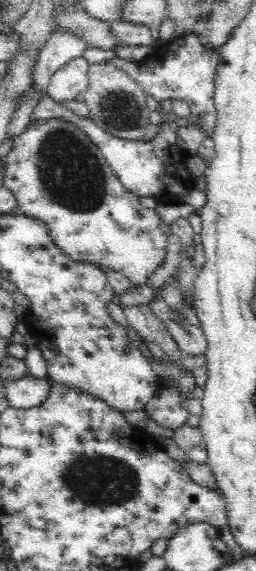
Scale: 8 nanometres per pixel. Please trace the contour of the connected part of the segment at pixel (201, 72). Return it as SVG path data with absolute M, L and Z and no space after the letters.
M194 33L184 36L181 46L171 44L171 48L165 52L166 60L161 60L161 48L157 44L142 61L131 62L115 57L107 60L107 63L113 63L115 67L127 71L141 89L152 95L159 104L165 100L183 100L190 108L190 115L187 117L189 125L200 128L209 137L216 125L216 110L212 98L220 48L206 52L198 40Z

